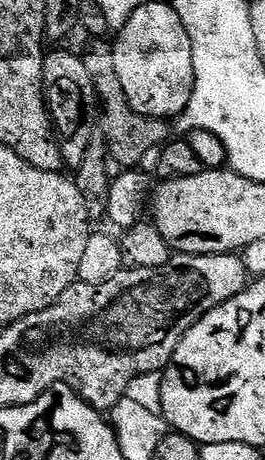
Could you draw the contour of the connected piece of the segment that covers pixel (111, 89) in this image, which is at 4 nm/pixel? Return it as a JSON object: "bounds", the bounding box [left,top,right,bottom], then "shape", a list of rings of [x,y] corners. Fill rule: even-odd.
{"bounds":[82,39,172,169],"shape":[[[104,39],[91,40],[82,51],[82,60],[88,77],[92,78],[94,92],[99,99],[98,129],[109,155],[117,159],[125,169],[141,166],[142,159],[151,151],[155,152],[169,140],[172,129],[165,120],[146,118],[136,113],[128,104],[116,74],[113,44]],[[107,42],[107,43],[106,43]],[[170,127],[170,129],[169,129]],[[103,135],[103,136],[102,136]]]}

